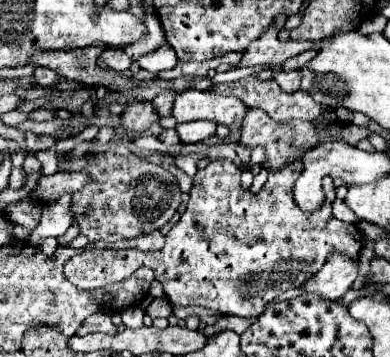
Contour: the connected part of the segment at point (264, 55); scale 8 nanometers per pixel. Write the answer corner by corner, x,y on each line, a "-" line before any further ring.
272,23
244,51
244,57
240,61
240,67
248,67
248,65
280,65
288,57
308,51
312,45
312,42
286,41
286,43
282,43
282,41
278,41
276,25

